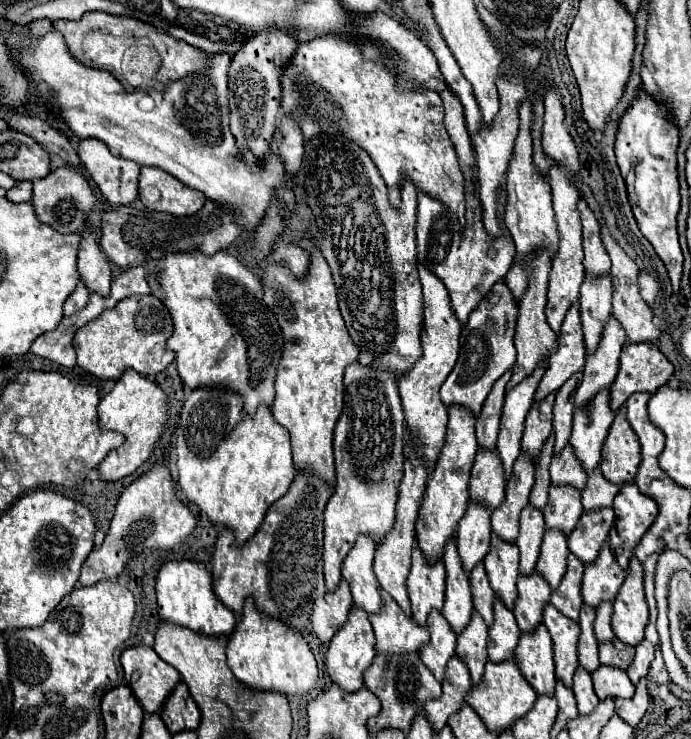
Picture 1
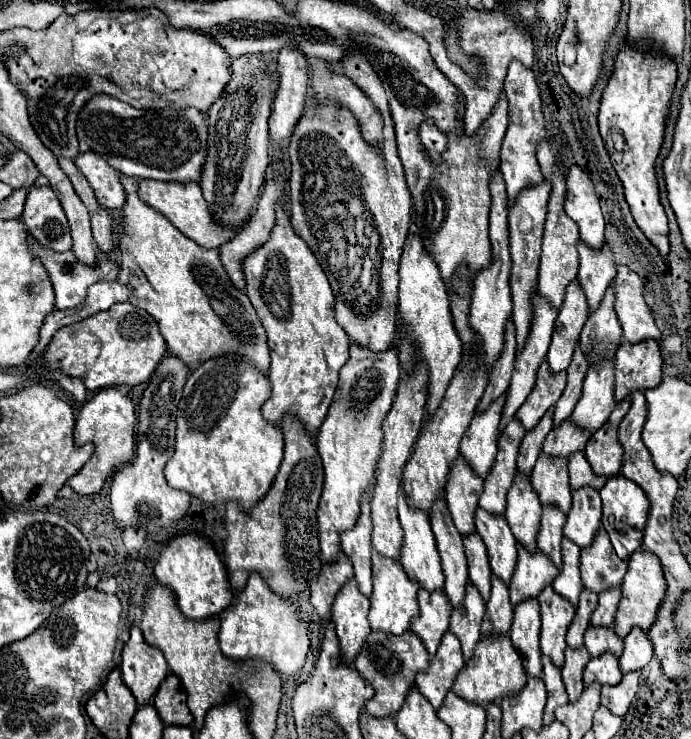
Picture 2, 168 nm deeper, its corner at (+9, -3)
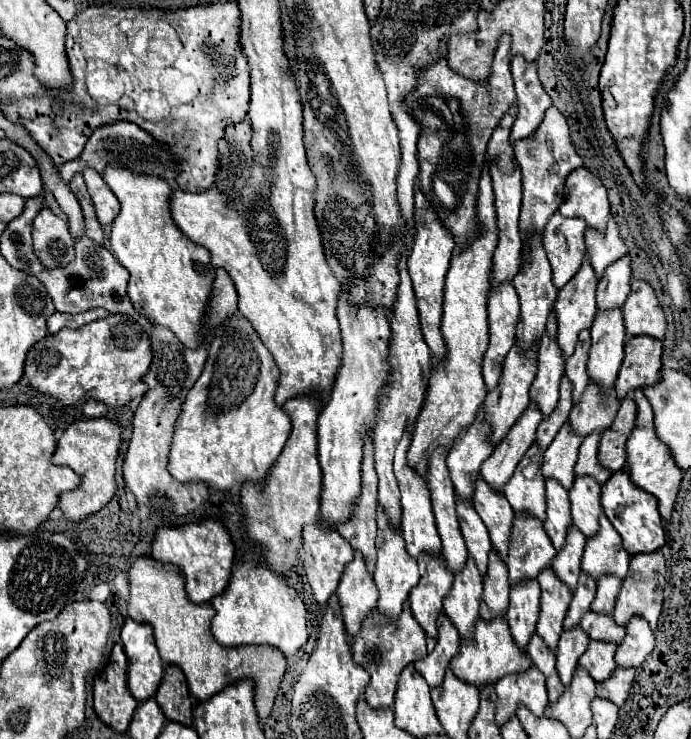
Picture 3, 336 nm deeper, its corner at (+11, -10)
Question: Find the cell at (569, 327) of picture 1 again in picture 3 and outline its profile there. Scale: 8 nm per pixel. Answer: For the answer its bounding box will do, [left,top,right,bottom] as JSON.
[555,257,597,357]

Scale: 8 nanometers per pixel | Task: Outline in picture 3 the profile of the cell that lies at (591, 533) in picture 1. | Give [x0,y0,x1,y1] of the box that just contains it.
[569,477,603,539]

